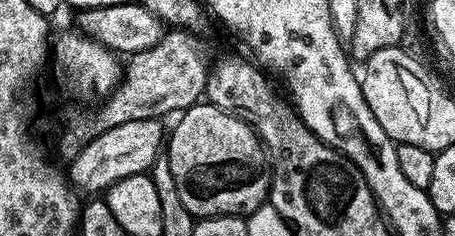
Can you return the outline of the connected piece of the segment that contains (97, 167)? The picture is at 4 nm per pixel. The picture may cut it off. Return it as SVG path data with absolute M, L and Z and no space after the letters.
M138 119L130 123L122 123L118 127L110 127L102 135L98 135L84 150L71 158L66 177L81 194L100 195L114 183L126 179L130 175L148 173L157 157L161 156L162 146L166 141L166 129L156 119Z

